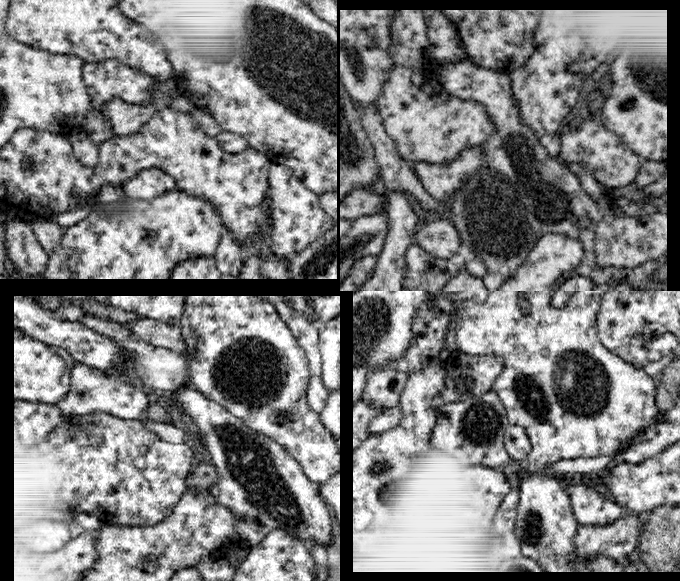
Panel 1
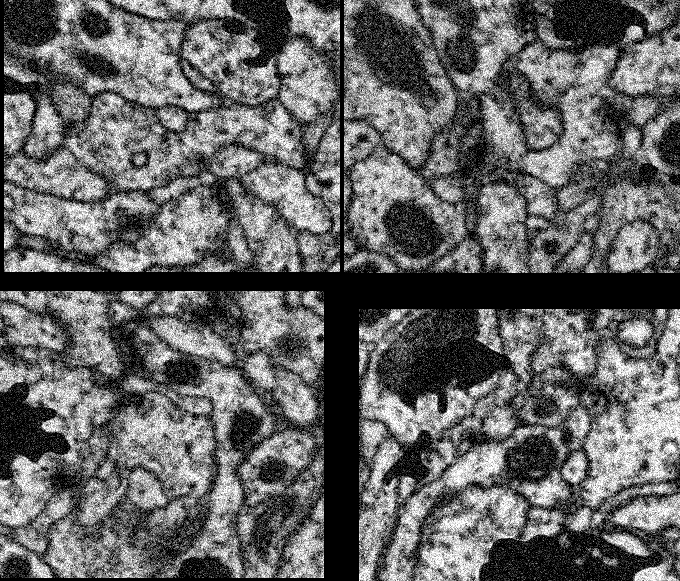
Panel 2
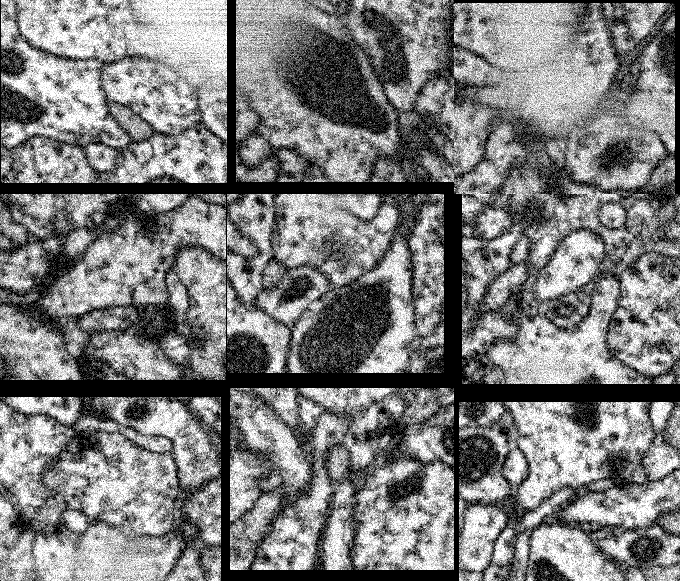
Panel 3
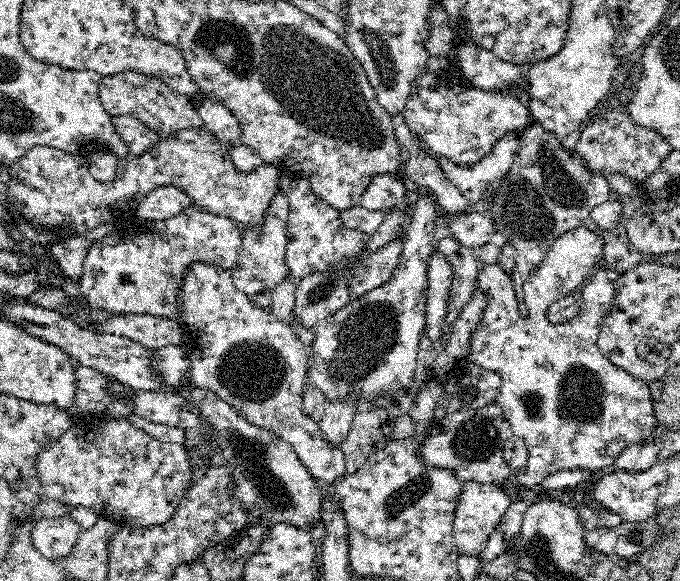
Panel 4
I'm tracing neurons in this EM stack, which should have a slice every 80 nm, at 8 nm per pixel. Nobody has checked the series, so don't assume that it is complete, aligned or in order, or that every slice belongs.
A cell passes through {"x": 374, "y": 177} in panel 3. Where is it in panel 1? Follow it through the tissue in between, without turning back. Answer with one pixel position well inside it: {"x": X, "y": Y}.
{"x": 361, "y": 202}

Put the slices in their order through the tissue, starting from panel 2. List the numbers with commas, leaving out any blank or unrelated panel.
2, 3, 4, 1

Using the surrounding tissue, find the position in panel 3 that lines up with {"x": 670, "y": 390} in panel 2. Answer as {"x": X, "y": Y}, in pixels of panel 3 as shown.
{"x": 602, "y": 368}

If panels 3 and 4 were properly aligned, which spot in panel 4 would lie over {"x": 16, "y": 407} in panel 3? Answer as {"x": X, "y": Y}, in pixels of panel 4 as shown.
{"x": 22, "y": 398}

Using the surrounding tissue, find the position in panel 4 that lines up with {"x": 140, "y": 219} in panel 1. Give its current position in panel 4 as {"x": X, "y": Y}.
{"x": 158, "y": 235}

